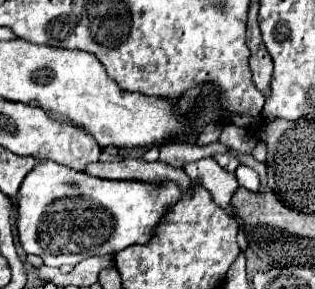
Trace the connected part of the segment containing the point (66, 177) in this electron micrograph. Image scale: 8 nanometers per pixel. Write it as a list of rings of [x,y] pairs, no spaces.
[[[53,160],[35,164],[17,194],[17,232],[27,254],[35,254],[45,266],[79,264],[89,256],[117,254],[131,244],[143,244],[155,226],[179,198],[191,194],[197,184],[181,192],[173,182],[147,186],[143,182],[113,182],[75,172]]]

